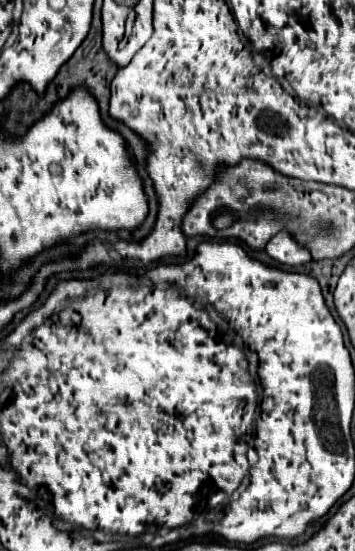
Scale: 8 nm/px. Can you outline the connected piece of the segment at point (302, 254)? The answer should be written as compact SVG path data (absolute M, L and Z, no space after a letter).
M280 230L278 234L274 234L274 238L268 240L266 252L280 264L288 264L288 266L302 266L312 260L308 248L300 244L288 230Z

